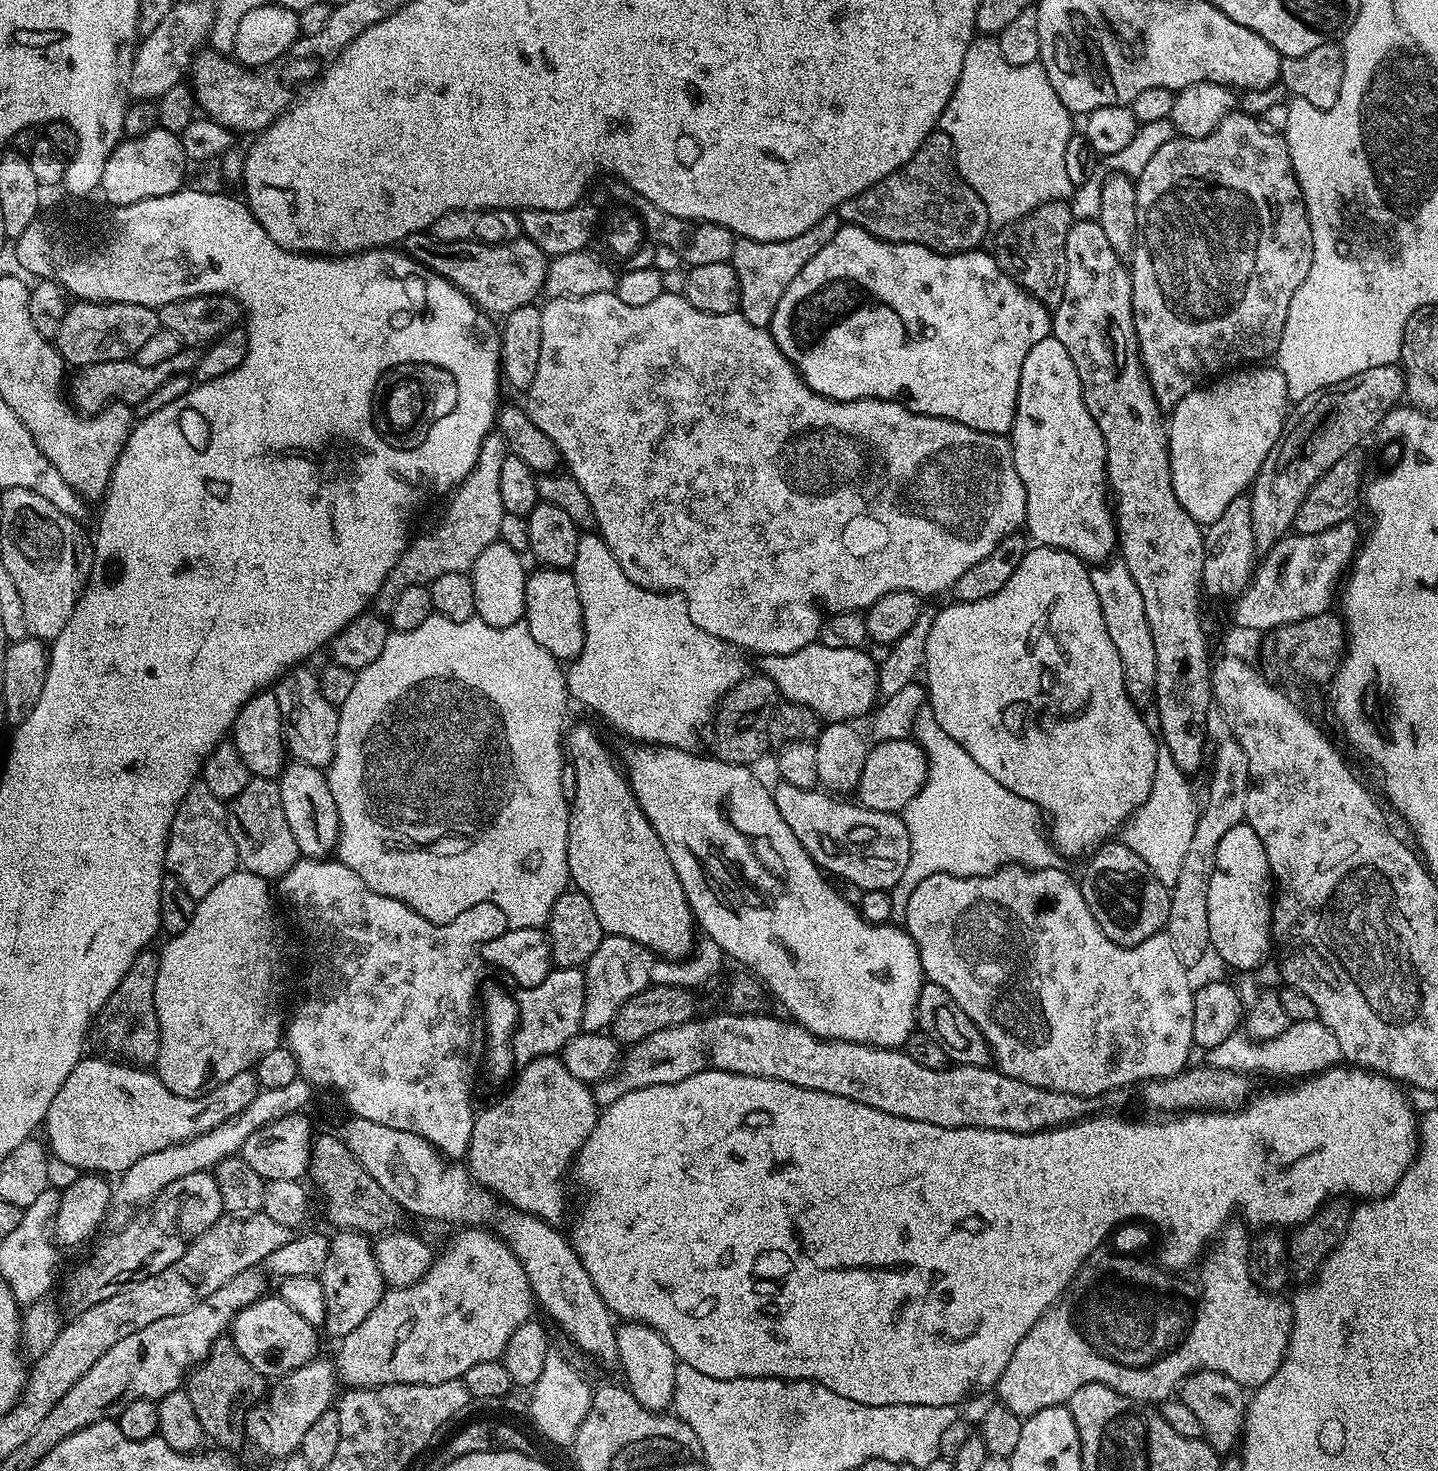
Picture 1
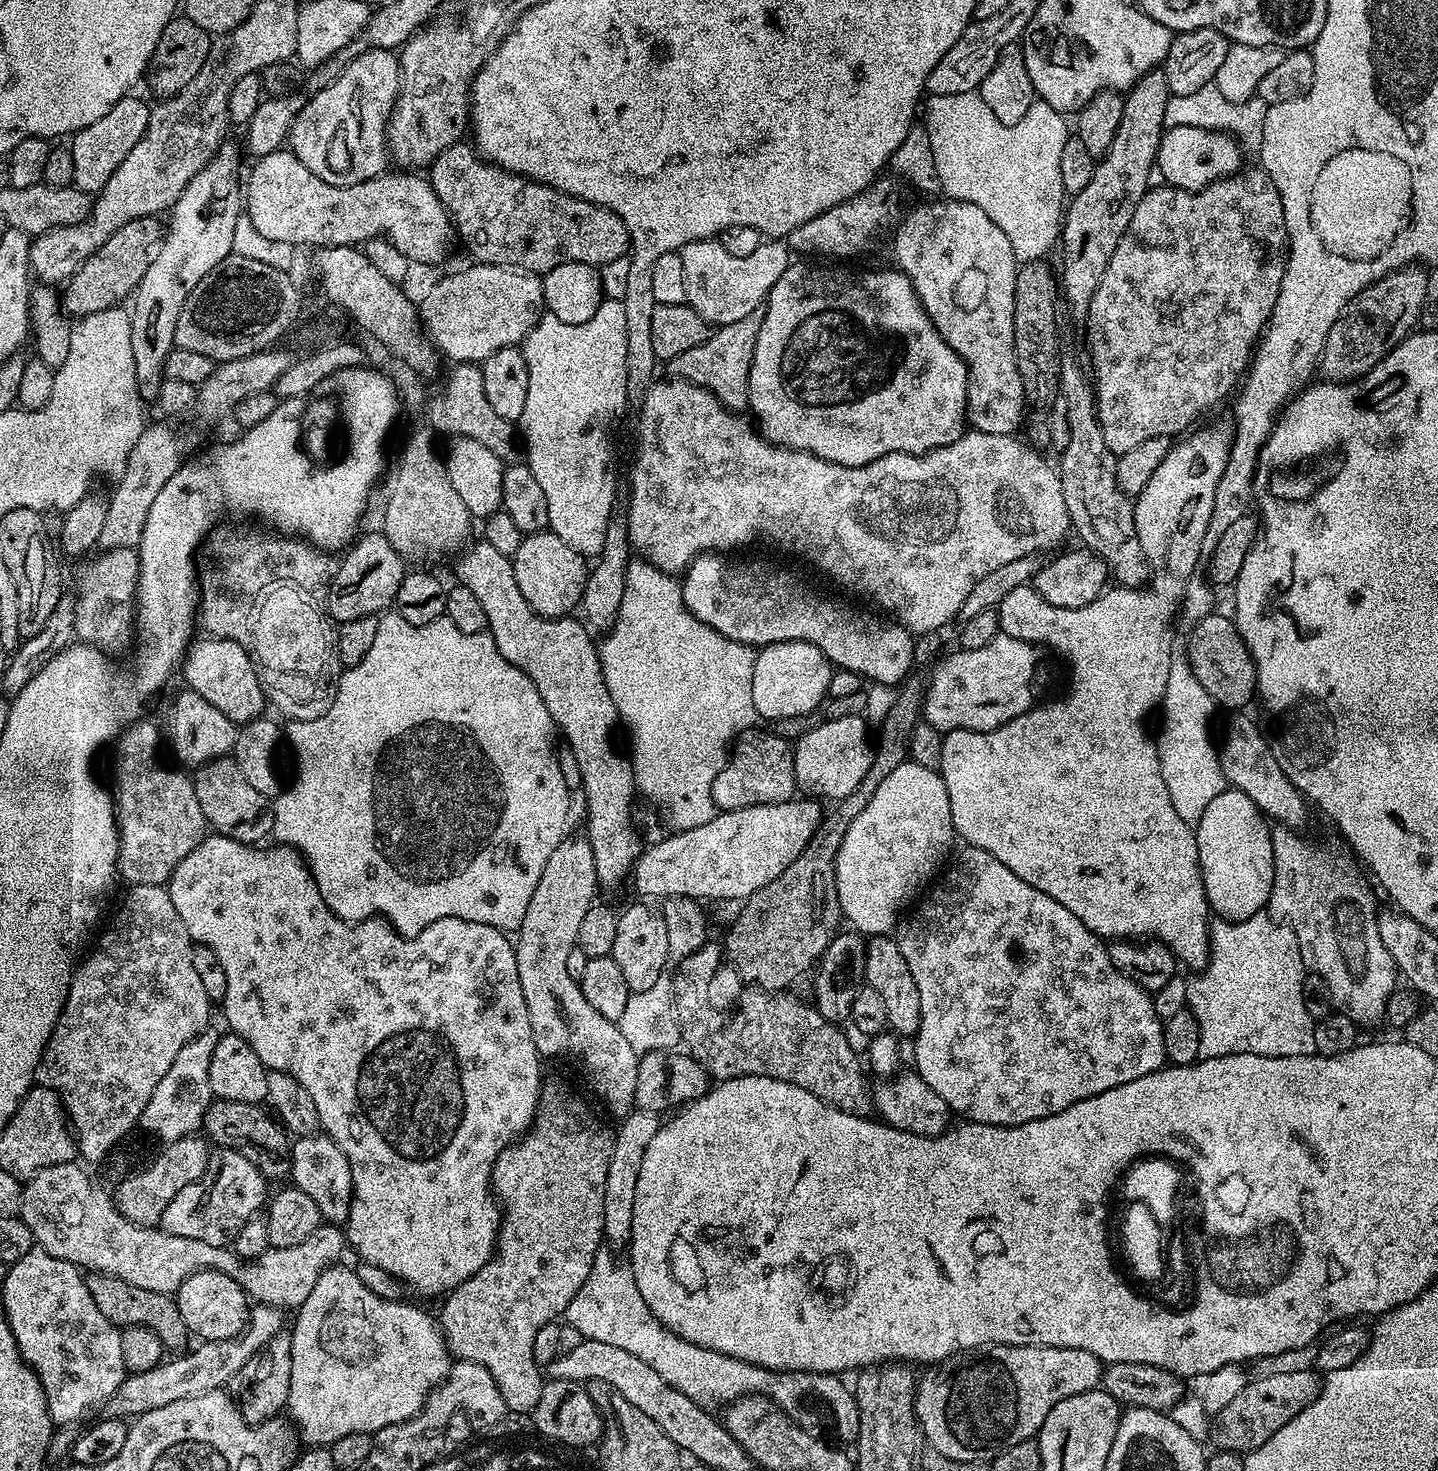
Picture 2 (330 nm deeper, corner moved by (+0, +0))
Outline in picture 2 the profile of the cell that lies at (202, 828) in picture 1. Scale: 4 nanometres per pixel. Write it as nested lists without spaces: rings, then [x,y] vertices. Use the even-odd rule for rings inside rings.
[[[145,718],[137,719],[119,733],[116,744],[116,827],[120,830],[120,858],[118,872],[128,879],[129,885],[162,884],[167,885],[174,874],[178,862],[190,854],[209,835],[210,825],[202,806],[198,802],[193,777],[179,767],[171,768],[160,757],[160,732]]]

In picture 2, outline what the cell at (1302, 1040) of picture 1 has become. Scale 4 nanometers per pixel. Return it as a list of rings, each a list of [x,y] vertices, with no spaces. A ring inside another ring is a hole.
[[[1267,914],[1235,922],[1213,919],[1208,929],[1208,963],[1193,976],[1196,977],[1191,977],[1188,985],[1188,1007],[1192,1009],[1194,1018],[1198,1018],[1203,1059],[1230,1054],[1311,1056],[1315,1053],[1316,1020],[1308,1013],[1308,1004],[1304,1001],[1304,959],[1298,938],[1285,924],[1279,924]]]

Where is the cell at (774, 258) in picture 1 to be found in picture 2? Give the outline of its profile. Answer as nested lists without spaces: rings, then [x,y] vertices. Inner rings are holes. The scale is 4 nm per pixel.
[[[757,310],[746,314],[746,318],[738,318],[738,322],[719,325],[702,346],[694,346],[694,350],[686,350],[686,354],[678,354],[678,358],[667,361],[671,375],[689,380],[691,384],[701,384],[709,388],[718,397],[721,404],[729,410],[748,408],[748,379],[750,366],[754,362],[754,346],[758,342],[758,330],[764,321],[763,311]]]

